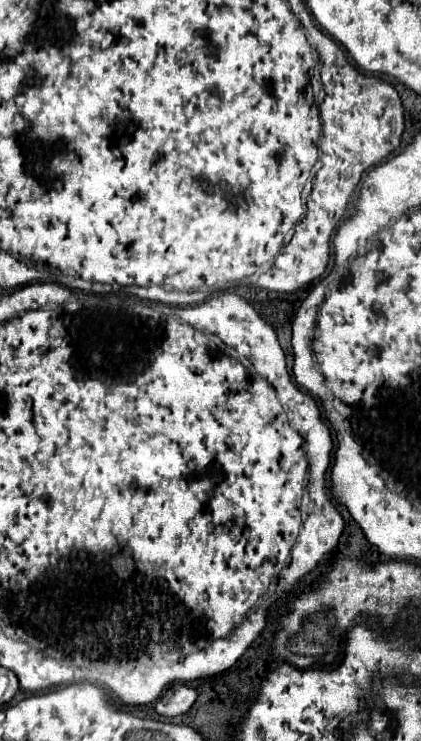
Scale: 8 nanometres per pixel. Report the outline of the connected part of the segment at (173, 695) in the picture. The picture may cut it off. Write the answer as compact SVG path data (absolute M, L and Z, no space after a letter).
M170 685L162 697L154 703L154 709L156 713L160 715L166 715L166 717L176 717L176 715L182 715L186 713L192 703L196 701L196 691L188 685Z

